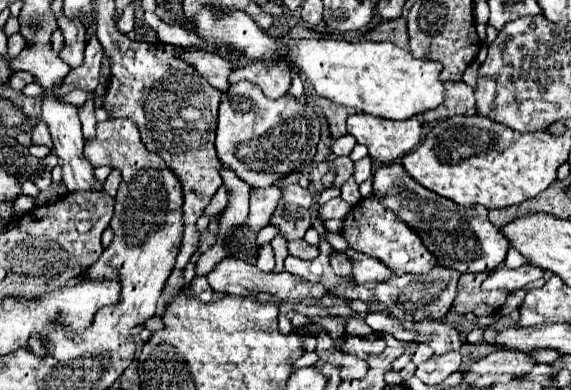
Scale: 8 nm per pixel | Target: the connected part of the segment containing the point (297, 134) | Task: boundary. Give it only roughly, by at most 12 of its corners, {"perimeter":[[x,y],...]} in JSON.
{"perimeter":[[240,80],[220,102],[218,158],[252,188],[304,172],[318,114]]}

